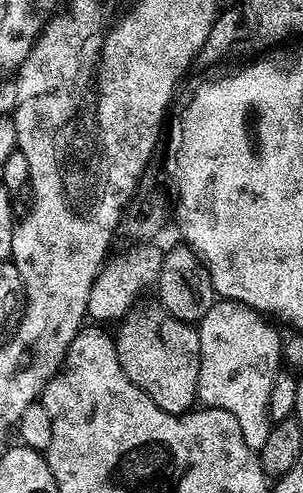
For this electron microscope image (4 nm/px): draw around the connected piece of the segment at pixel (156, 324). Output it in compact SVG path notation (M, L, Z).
M159 305L133 306L128 314L119 320L117 327L120 328L114 331L116 356L128 380L134 385L138 385L138 389L142 389L142 393L146 393L146 397L150 397L150 401L154 401L154 405L158 405L158 409L166 409L166 413L180 415L185 411L193 410L198 403L196 390L198 389L198 369L200 368L199 330L193 324L174 317L166 308Z

